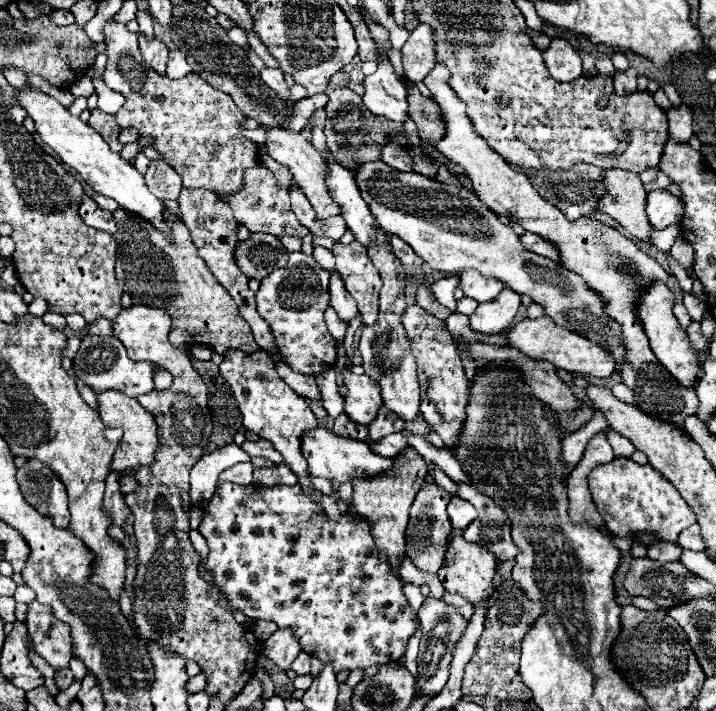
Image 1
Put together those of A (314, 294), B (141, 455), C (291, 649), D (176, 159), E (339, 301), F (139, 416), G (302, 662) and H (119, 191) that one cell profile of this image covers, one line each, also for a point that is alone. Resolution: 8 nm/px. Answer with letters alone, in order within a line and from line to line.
A
B F
C
D
E
G
H

